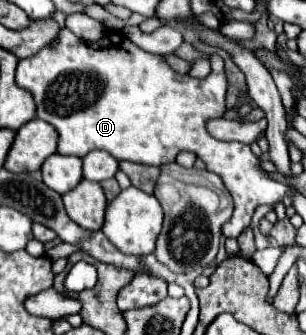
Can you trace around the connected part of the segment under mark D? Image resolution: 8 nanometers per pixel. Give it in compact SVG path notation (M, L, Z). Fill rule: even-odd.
M60 29L56 43L46 45L34 57L22 59L16 69L16 83L28 89L36 101L36 113L46 123L54 125L60 133L58 153L84 157L88 151L104 149L112 153L118 161L134 161L142 165L162 167L164 163L174 163L180 151L190 151L200 157L208 171L222 177L226 189L234 199L234 213L228 223L222 225L224 237L238 237L252 219L252 213L258 205L276 205L290 193L290 189L268 177L260 167L260 159L252 155L250 147L244 143L224 143L214 139L206 131L206 123L226 113L226 73L224 61L220 55L210 57L212 71L206 79L194 79L190 75L180 75L172 71L162 55L148 53L136 47L124 33L106 31L98 41L84 41L68 29Z

